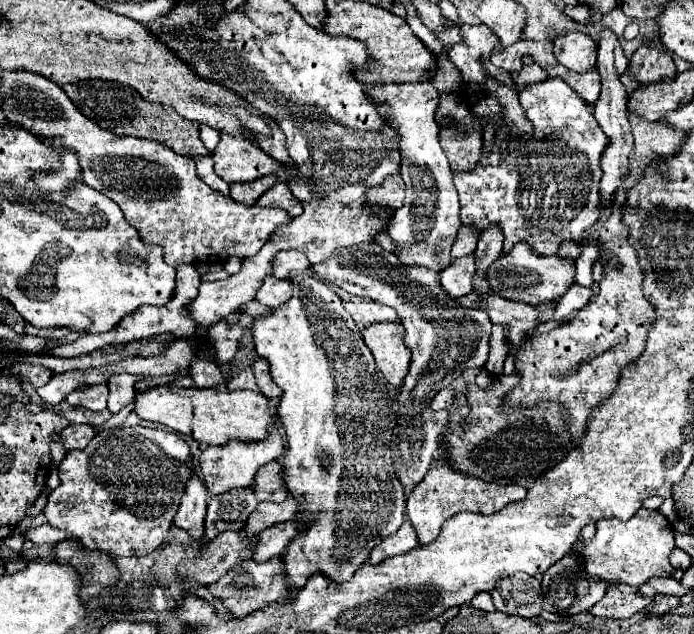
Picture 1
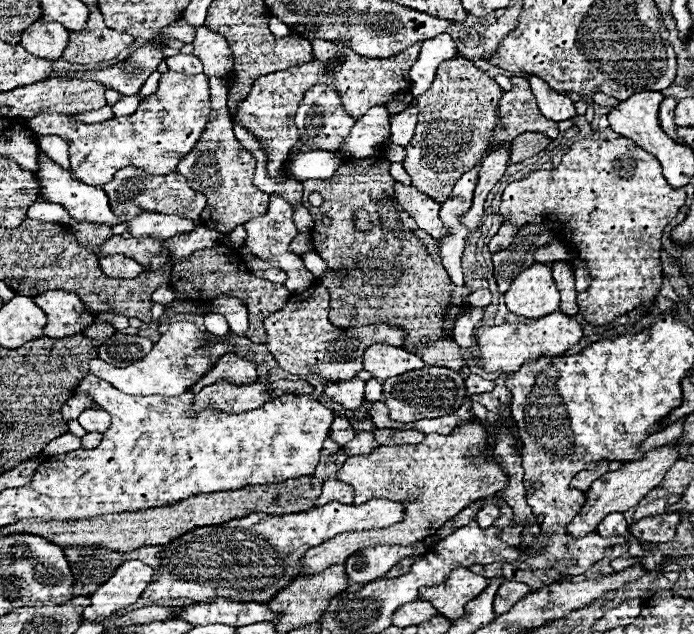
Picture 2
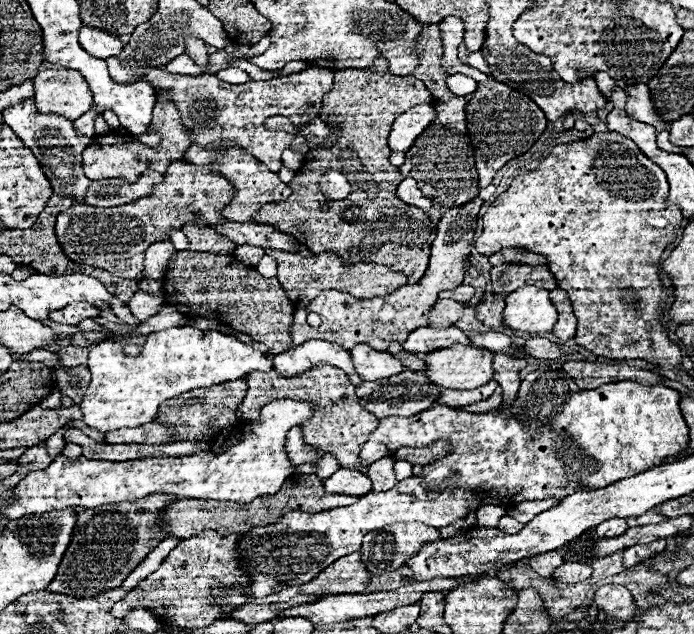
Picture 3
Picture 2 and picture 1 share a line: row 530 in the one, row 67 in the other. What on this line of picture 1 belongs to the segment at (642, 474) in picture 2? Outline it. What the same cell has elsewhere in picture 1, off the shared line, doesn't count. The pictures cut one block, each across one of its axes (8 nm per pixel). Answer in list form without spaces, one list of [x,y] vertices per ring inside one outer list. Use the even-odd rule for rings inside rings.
[[[568,30],[554,40],[556,60],[572,72],[588,72],[596,66],[596,42],[578,30]]]

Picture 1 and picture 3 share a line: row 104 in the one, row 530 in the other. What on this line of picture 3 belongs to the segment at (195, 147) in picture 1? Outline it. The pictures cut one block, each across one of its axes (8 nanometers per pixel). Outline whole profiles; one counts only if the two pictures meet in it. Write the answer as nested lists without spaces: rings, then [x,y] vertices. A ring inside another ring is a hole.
[[[156,492],[146,498],[138,498],[136,502],[116,502],[78,514],[72,542],[46,590],[66,596],[92,598],[118,588],[122,580],[158,546],[158,542],[168,538],[160,522],[166,506],[176,500],[178,498],[174,494]]]

